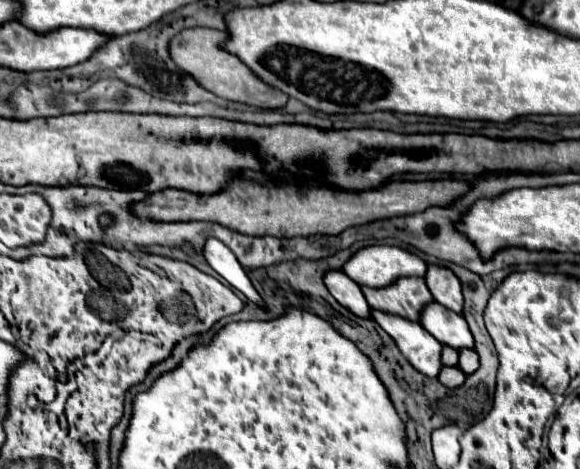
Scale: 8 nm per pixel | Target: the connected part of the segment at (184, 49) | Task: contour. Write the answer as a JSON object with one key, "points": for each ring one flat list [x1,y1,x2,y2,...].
{"points":[[188,28,172,38,170,56,182,70,186,70,194,78,198,78,198,82,202,82,202,86,206,86,206,90,210,90,226,100,254,104,254,106,270,108,270,110,284,108,288,102,288,96,282,94,280,90,272,88,270,84,266,86,266,82,262,78,258,78,238,56,224,50,224,44,228,42,228,38,230,38,228,32,210,30,210,28]]}

